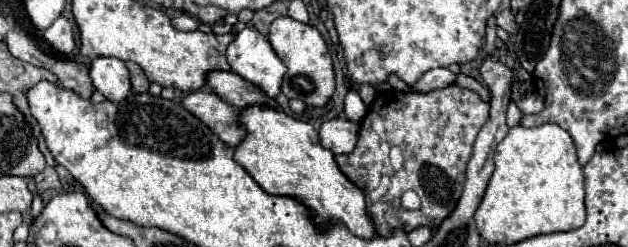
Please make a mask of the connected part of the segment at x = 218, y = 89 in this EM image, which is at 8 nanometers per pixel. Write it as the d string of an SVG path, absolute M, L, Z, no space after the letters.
M209 71L207 73L207 85L229 105L235 109L243 109L247 105L271 105L277 107L273 99L269 99L261 89L245 81L233 71Z

